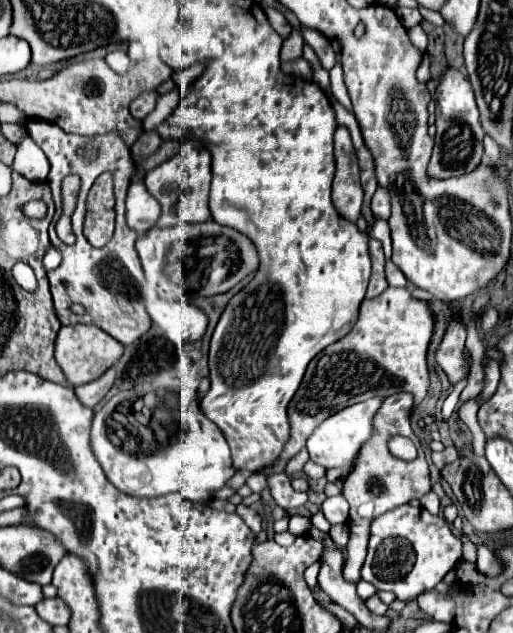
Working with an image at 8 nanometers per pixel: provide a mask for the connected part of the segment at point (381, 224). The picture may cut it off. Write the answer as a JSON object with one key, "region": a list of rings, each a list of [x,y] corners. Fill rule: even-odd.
{"region":[[[373,217],[373,223],[371,223],[371,237],[375,237],[377,241],[383,243],[383,249],[385,249],[385,257],[389,259],[391,257],[391,233],[389,233],[389,223],[387,219],[381,219],[381,217]]]}

